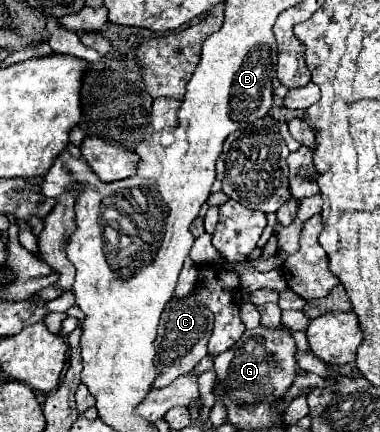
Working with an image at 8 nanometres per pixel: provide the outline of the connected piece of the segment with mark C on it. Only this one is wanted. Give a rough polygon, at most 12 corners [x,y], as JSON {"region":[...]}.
{"region":[[192,295],[168,301],[154,341],[154,389],[190,373],[212,335]]}

